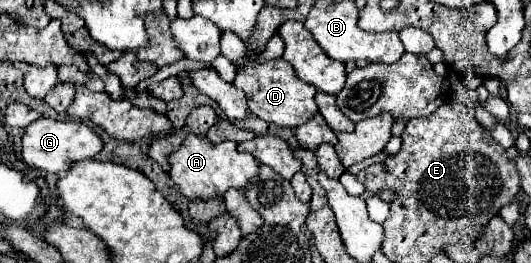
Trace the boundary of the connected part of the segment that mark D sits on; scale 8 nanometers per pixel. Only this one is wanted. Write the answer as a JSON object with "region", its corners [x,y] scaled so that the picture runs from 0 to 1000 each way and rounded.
{"region":[[[514,224],[503,232],[495,247],[484,247],[476,232],[465,232],[458,247],[446,247],[446,293],[443,293],[443,331],[461,346],[465,376],[469,376],[469,414],[476,437],[484,437],[488,452],[503,460],[503,468],[518,468],[525,483],[544,483],[556,490],[567,468],[578,468],[593,430],[597,430],[597,399],[589,384],[597,338],[574,308],[567,308],[552,255],[537,232],[537,224]]]}

